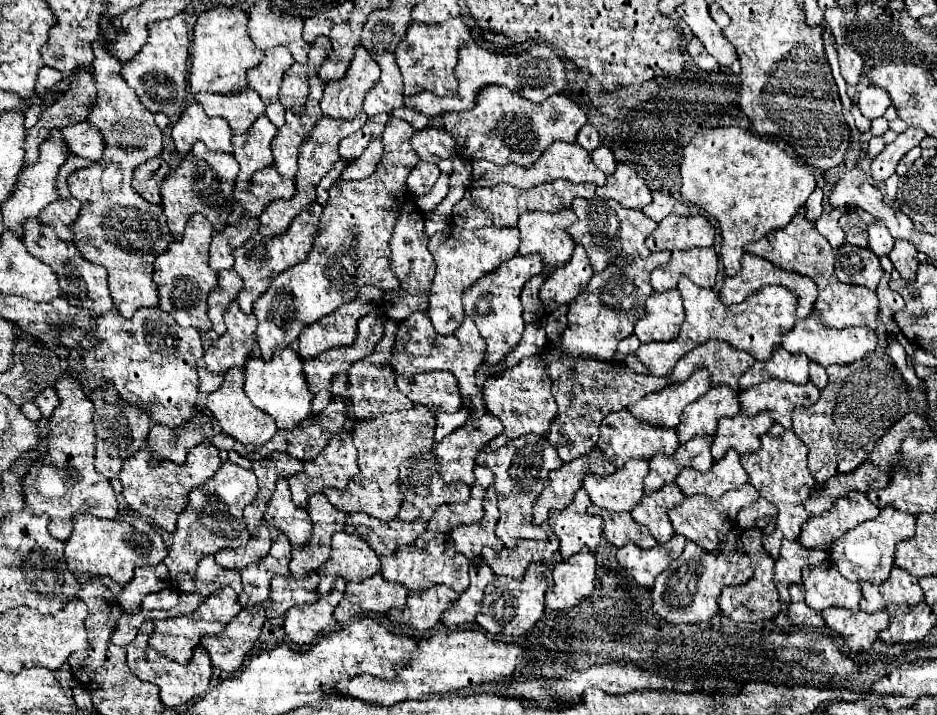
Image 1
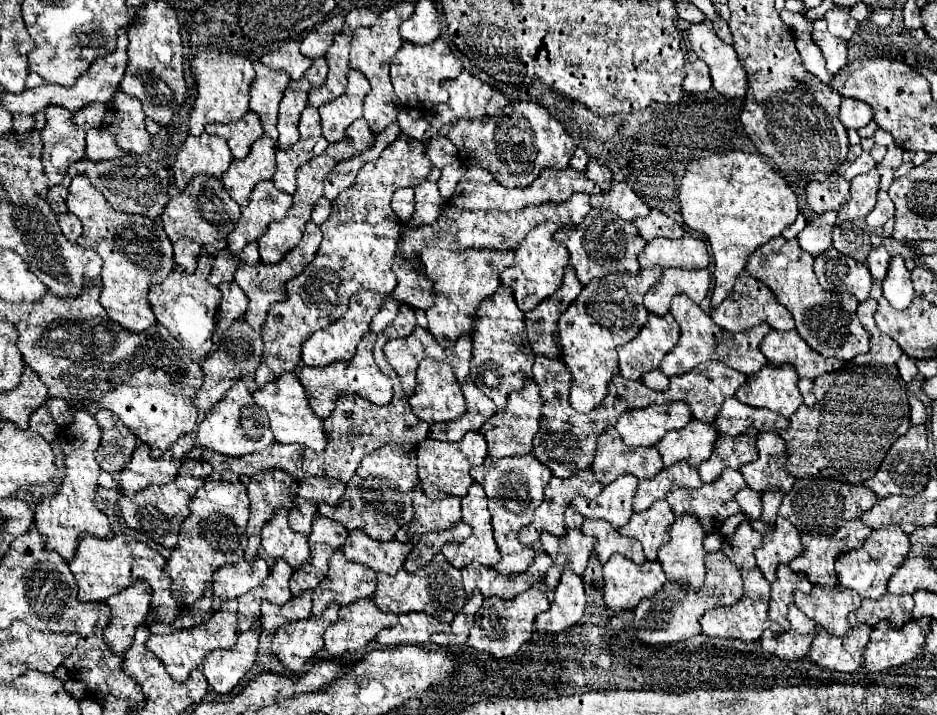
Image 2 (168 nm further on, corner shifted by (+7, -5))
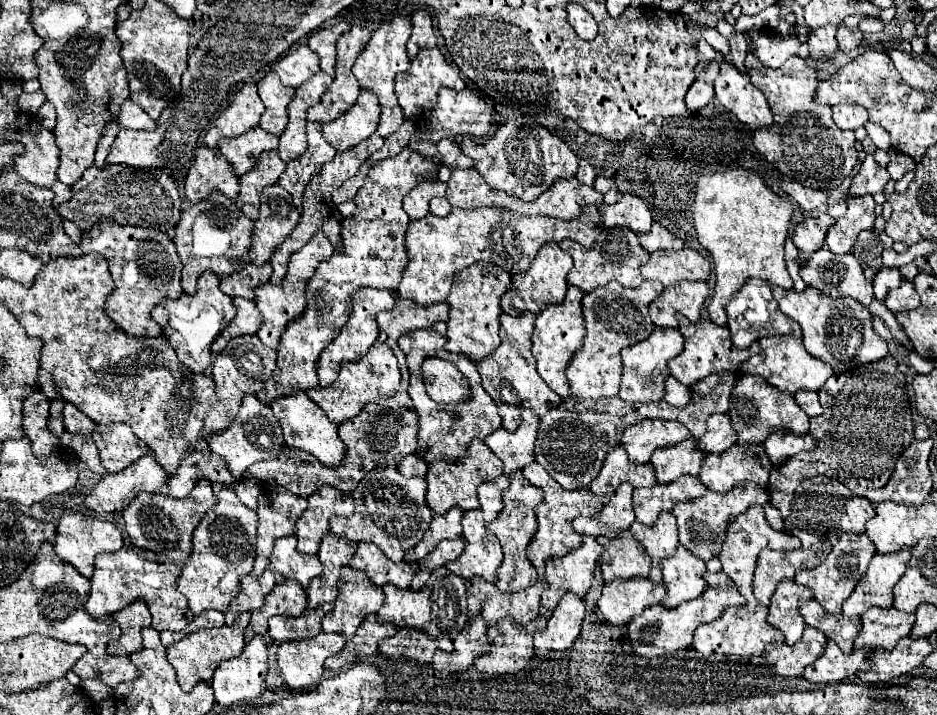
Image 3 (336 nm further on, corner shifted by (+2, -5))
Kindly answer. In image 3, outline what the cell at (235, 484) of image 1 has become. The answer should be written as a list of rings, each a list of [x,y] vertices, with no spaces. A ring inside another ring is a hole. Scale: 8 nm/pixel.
[[[223,487],[217,493],[217,505],[205,513],[193,531],[193,551],[177,577],[177,589],[187,597],[189,609],[199,615],[205,609],[227,611],[227,605],[239,591],[239,581],[253,569],[257,537],[257,513],[245,507],[233,489]]]

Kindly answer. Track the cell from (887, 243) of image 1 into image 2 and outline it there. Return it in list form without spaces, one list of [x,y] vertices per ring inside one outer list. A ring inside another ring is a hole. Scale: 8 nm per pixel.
[[[876,247],[870,251],[868,255],[868,269],[870,269],[870,275],[874,277],[874,281],[882,281],[888,273],[888,263],[890,263],[890,255],[884,247]]]

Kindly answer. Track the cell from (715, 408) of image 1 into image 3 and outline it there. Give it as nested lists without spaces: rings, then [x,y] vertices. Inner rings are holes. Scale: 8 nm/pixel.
[[[691,437],[677,445],[669,445],[665,449],[655,449],[651,463],[657,473],[659,483],[671,483],[681,475],[697,475],[701,461],[705,459],[705,451],[697,447],[697,439]]]

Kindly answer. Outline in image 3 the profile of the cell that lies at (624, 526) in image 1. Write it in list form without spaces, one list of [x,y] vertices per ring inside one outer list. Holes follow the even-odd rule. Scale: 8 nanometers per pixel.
[[[621,531],[619,537],[607,539],[607,537],[597,537],[597,541],[603,545],[603,555],[601,555],[601,571],[605,583],[621,577],[647,577],[649,575],[649,555],[645,553],[645,547],[629,533]]]

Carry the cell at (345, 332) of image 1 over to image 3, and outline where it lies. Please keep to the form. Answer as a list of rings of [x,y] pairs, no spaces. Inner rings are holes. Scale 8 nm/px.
[[[363,287],[353,291],[351,295],[351,315],[349,321],[341,327],[339,335],[321,351],[319,361],[317,361],[317,375],[319,375],[319,383],[321,385],[331,385],[337,379],[339,373],[339,363],[341,361],[359,361],[369,345],[373,345],[377,341],[379,335],[379,325],[377,325],[377,313],[379,311],[389,311],[397,307],[397,295],[389,293],[389,291],[381,291],[381,289],[373,289],[371,287]]]

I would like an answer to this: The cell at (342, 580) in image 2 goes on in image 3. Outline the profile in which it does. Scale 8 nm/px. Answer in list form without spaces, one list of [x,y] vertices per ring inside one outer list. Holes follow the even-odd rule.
[[[349,565],[341,567],[339,583],[337,583],[339,595],[333,603],[333,611],[329,611],[323,621],[323,631],[343,631],[347,635],[347,641],[355,635],[359,623],[369,615],[377,613],[383,605],[383,591],[379,585],[373,585],[371,579]]]

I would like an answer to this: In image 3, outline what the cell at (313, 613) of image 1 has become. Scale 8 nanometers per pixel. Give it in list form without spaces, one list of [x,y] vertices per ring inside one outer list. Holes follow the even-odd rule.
[[[319,633],[311,639],[283,641],[277,651],[277,663],[285,685],[307,689],[321,681],[323,663],[345,645],[345,633]]]

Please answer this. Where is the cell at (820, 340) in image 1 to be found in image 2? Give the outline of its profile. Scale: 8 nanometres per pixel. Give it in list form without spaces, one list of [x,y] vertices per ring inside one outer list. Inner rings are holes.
[[[770,331],[762,341],[762,353],[770,365],[794,365],[800,377],[814,381],[822,373],[840,369],[844,363],[812,351],[796,331]]]

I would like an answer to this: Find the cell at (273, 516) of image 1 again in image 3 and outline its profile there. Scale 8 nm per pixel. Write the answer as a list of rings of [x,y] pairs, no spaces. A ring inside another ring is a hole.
[[[281,537],[273,545],[271,569],[283,577],[295,577],[303,587],[317,575],[321,575],[323,565],[317,555],[305,555],[297,551],[297,537]]]

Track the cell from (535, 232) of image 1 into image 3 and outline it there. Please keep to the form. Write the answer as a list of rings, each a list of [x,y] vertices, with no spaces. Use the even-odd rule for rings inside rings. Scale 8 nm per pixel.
[[[553,241],[545,243],[537,257],[533,259],[531,267],[525,273],[517,273],[511,279],[511,287],[505,291],[505,295],[501,297],[501,307],[505,313],[521,313],[521,311],[531,311],[531,313],[539,313],[541,309],[545,309],[549,303],[561,303],[561,299],[565,297],[567,291],[567,273],[573,267],[571,257]]]

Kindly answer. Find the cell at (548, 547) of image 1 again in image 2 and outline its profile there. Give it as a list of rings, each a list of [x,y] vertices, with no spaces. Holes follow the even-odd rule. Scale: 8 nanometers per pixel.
[[[538,553],[526,573],[504,577],[494,569],[486,569],[486,567],[478,567],[476,563],[470,563],[462,569],[462,583],[464,583],[466,597],[470,597],[474,591],[480,591],[484,599],[488,597],[512,599],[524,593],[526,589],[530,589],[538,579],[542,579],[550,565],[552,559],[546,557],[546,553]]]

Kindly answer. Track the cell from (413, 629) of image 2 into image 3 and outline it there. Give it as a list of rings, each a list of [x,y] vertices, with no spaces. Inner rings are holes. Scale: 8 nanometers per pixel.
[[[401,627],[397,635],[385,639],[379,643],[379,651],[391,657],[407,657],[407,659],[417,659],[417,662],[432,663],[433,653],[437,649],[451,651],[451,641],[449,639],[433,639],[425,631],[415,629],[415,627]]]

